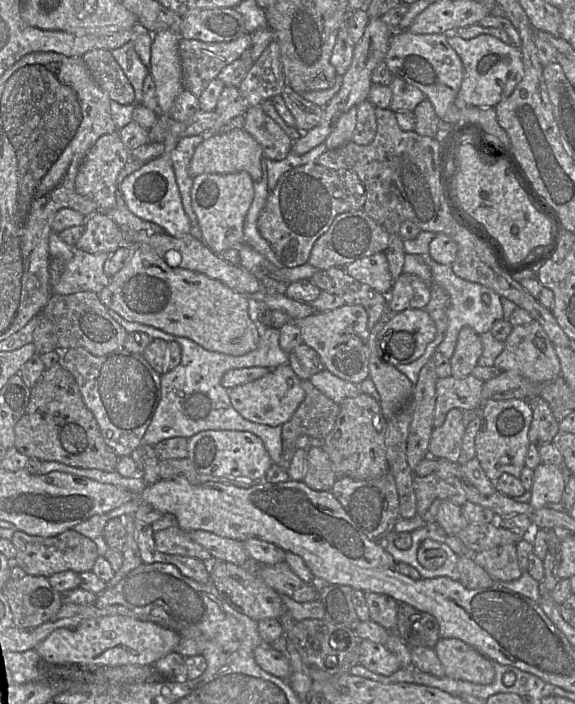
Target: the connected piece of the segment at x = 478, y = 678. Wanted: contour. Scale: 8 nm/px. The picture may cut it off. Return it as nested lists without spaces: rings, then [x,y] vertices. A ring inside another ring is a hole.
[[[440,638],[434,651],[444,676],[476,684],[490,684],[494,680],[493,661],[459,639]]]

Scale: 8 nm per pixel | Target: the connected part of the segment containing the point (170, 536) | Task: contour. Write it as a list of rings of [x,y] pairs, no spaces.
[[[178,526],[154,532],[154,540],[156,548],[162,553],[193,557],[206,563],[213,560],[209,551],[193,541],[188,532]]]

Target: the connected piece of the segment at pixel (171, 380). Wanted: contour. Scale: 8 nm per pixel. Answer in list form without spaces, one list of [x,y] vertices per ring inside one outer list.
[[[108,309],[108,312],[129,334],[145,333],[153,339],[176,342],[181,347],[180,364],[175,369],[162,375],[162,398],[145,433],[144,442],[150,445],[158,445],[169,438],[190,438],[205,430],[248,431],[263,441],[272,463],[279,463],[282,450],[282,425],[271,427],[243,418],[232,406],[228,389],[221,385],[224,374],[231,369],[249,367],[275,369],[278,366],[287,364],[289,357],[280,347],[280,330],[278,328],[267,327],[263,323],[256,322],[259,333],[257,349],[242,356],[232,356],[208,351],[188,338],[174,336],[151,326],[127,321],[112,309]]]

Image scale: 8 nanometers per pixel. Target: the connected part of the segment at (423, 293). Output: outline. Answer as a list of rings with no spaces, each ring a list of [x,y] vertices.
[[[403,273],[386,296],[388,310],[399,313],[406,309],[425,309],[431,299],[431,291],[418,276]]]

